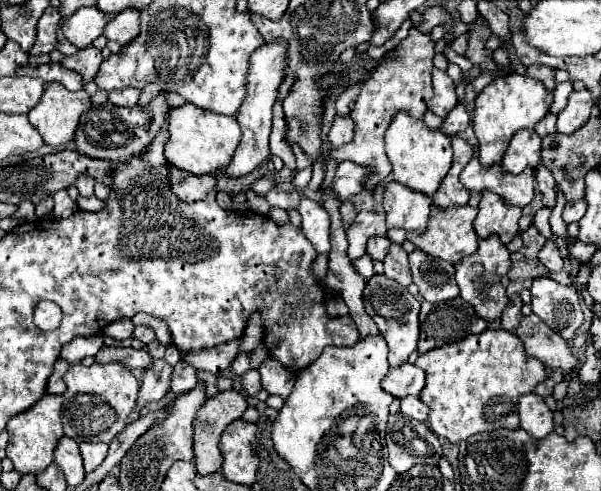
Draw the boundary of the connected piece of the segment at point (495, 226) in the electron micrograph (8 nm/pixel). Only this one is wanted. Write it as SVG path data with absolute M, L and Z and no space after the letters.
M483 191L479 203L479 215L475 217L475 233L481 239L487 239L489 235L499 235L501 241L507 245L517 233L519 233L519 219L521 219L521 207L509 207L505 205L503 197Z

